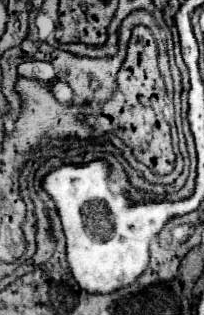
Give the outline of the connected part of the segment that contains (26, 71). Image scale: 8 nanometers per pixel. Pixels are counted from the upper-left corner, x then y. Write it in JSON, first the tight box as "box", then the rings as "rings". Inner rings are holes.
{"box":[17,61,57,81],"rings":[[[25,61],[17,67],[17,73],[27,79],[39,79],[39,81],[51,81],[57,77],[57,71],[47,61]]]}

